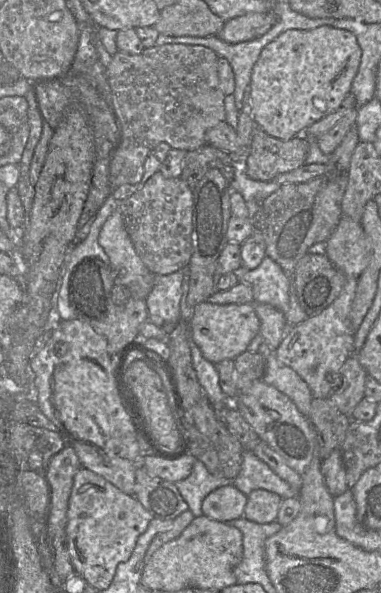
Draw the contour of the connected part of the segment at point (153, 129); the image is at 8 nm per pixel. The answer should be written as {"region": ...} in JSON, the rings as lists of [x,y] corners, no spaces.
{"region":[[[184,44],[155,46],[138,55],[117,52],[112,57],[106,75],[112,94],[112,114],[121,127],[120,145],[110,162],[110,184],[113,189],[124,184],[139,183],[144,175],[147,157],[160,143],[188,152],[207,144],[206,132],[226,119],[218,59],[219,56],[208,47]]]}

